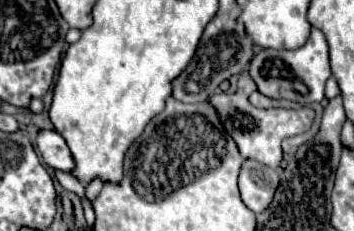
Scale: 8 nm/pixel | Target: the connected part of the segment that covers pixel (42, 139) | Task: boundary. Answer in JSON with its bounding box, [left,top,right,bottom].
[37,131,75,173]

